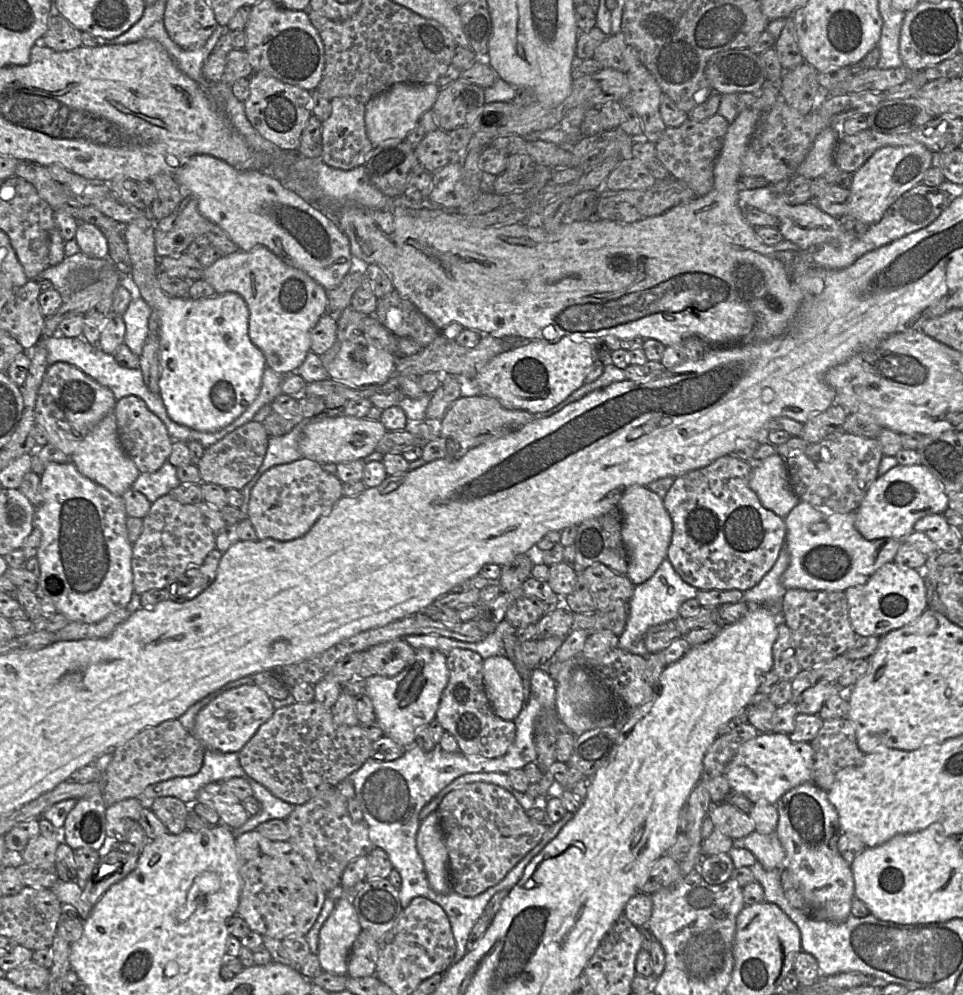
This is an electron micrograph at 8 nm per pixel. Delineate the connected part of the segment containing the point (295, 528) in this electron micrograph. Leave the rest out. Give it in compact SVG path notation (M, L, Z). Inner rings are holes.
M306 457L271 467L262 474L253 486L248 503L248 519L255 529L258 540L290 541L303 536L343 496L342 485L343 483L337 475L325 471L321 464Z

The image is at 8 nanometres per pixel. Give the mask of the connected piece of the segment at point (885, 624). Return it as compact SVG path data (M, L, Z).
M889 562L862 585L845 590L849 618L857 637L882 637L918 618L928 608L922 571Z

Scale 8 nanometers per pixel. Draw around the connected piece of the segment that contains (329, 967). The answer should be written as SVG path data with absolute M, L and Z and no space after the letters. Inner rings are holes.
M340 897L319 933L317 955L323 971L346 975L349 953L361 930L351 898Z

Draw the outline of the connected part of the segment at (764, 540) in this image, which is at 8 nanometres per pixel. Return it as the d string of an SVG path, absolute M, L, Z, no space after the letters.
M726 455L706 467L676 477L663 498L664 506L673 523L666 559L686 583L698 590L745 592L753 588L771 570L785 545L785 521L765 508L750 488L752 470L746 461Z

